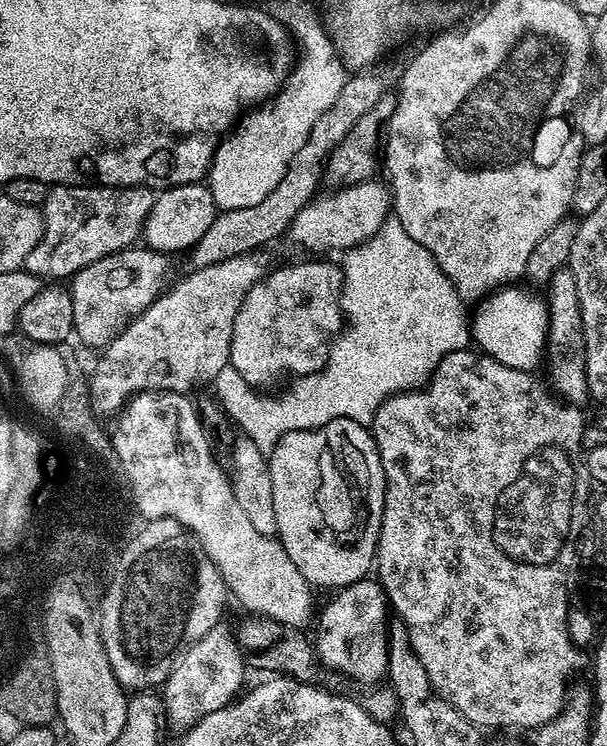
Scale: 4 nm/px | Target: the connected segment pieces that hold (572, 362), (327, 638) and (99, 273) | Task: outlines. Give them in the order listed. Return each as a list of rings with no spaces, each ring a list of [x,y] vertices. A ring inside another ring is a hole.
[[[567,266],[559,268],[552,275],[547,288],[549,292],[546,296],[548,302],[548,346],[546,349],[548,361],[546,369],[548,368],[549,376],[547,379],[550,381],[555,395],[567,400],[570,404],[580,406],[583,405],[584,399],[586,401],[589,399],[590,393],[588,375],[584,369],[584,322],[580,313],[574,274]]]
[[[365,578],[351,584],[348,588],[341,588],[336,596],[324,608],[320,616],[320,633],[314,637],[316,659],[326,669],[337,672],[340,676],[349,676],[363,686],[376,686],[387,677],[388,630],[390,623],[390,605],[388,595],[375,579]]]
[[[133,246],[78,270],[70,280],[75,339],[95,350],[107,348],[121,330],[142,315],[169,287],[168,260],[163,252],[153,252],[147,246]]]

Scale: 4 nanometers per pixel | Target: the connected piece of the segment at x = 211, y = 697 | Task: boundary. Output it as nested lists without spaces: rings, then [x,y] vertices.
[[[224,626],[211,628],[198,643],[179,657],[176,669],[163,685],[162,703],[167,723],[169,720],[174,727],[187,730],[206,718],[206,714],[214,714],[233,703],[245,687],[244,668],[246,656],[237,637],[232,637]]]

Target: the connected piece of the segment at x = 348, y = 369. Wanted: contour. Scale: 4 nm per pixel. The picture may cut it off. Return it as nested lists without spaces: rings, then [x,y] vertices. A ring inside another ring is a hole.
[[[395,214],[389,215],[387,222],[378,230],[378,234],[372,236],[365,244],[360,244],[357,248],[351,249],[343,257],[342,271],[344,273],[344,286],[340,293],[340,306],[344,310],[346,323],[343,325],[342,331],[336,337],[332,347],[328,349],[328,361],[324,363],[324,367],[319,368],[314,374],[295,377],[289,383],[291,385],[278,398],[259,398],[261,396],[259,391],[249,387],[246,380],[242,378],[242,374],[238,373],[238,370],[235,370],[232,364],[227,364],[218,370],[218,374],[212,381],[212,387],[214,387],[215,392],[213,395],[216,402],[220,405],[221,411],[227,417],[229,415],[234,420],[235,424],[243,431],[241,433],[248,440],[254,442],[262,453],[270,454],[274,446],[286,434],[293,433],[294,430],[318,429],[327,422],[336,421],[338,418],[353,420],[365,426],[371,425],[373,414],[380,409],[384,400],[388,400],[391,396],[396,396],[400,392],[411,392],[415,389],[423,388],[431,380],[437,366],[444,358],[458,350],[469,347],[470,312],[469,309],[464,309],[467,308],[466,301],[460,297],[458,290],[454,290],[450,278],[446,278],[446,274],[438,266],[438,262],[434,262],[430,250],[426,250],[426,246],[414,242],[414,238],[410,238],[406,234],[406,230],[402,230],[402,222]]]

